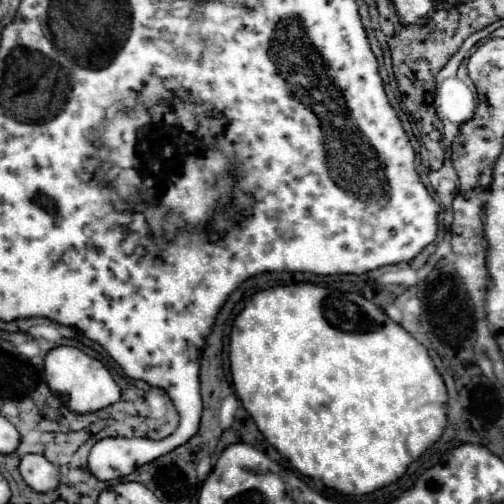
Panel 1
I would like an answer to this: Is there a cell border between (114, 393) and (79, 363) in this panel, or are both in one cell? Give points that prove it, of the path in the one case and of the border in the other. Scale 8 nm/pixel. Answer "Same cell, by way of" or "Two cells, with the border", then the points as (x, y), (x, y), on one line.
Same cell, by way of (110, 390), (95, 384)

